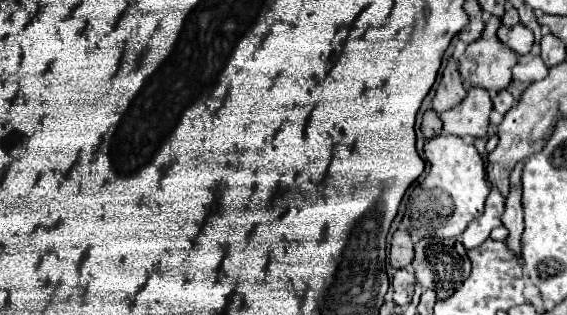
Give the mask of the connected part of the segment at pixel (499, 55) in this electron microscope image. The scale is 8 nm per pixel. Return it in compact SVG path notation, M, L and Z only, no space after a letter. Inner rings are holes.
M491 16L477 42L471 42L459 58L459 72L471 86L485 90L505 90L511 82L511 68L517 64L517 54L509 50L499 38L497 28L501 20Z

